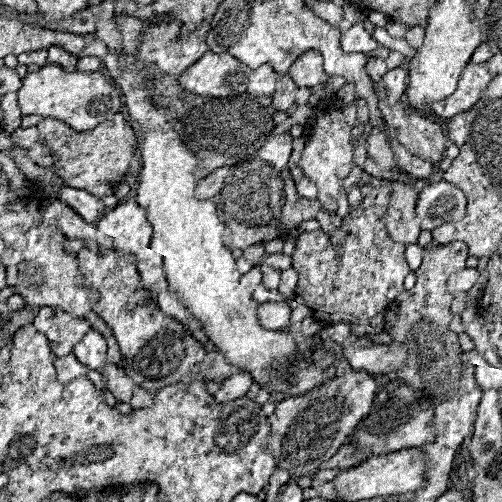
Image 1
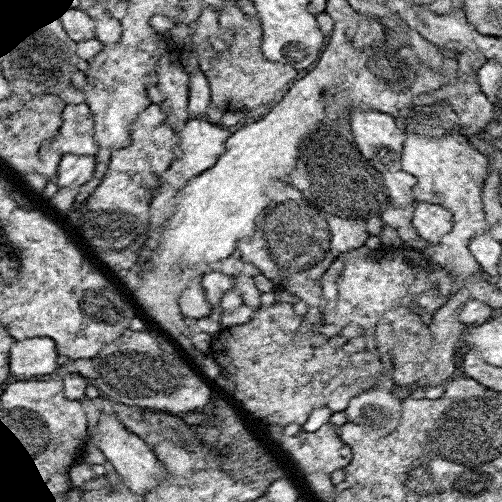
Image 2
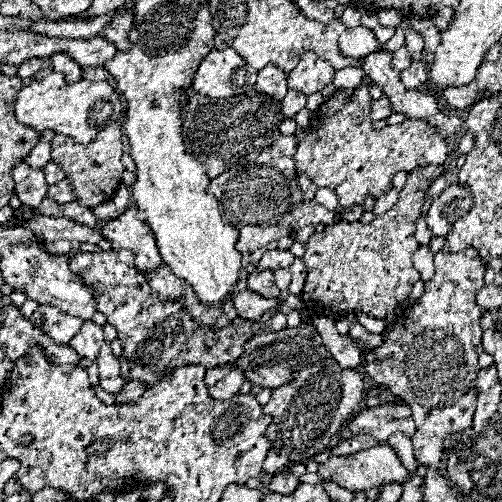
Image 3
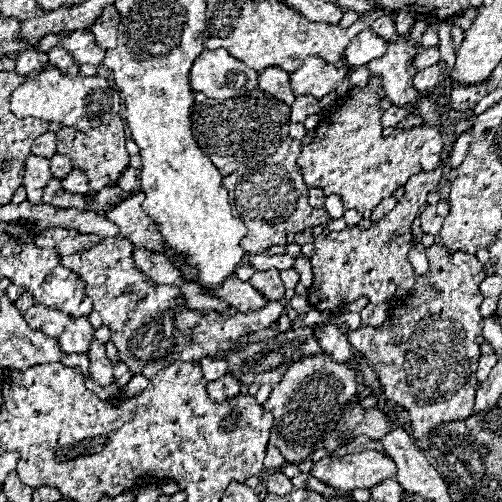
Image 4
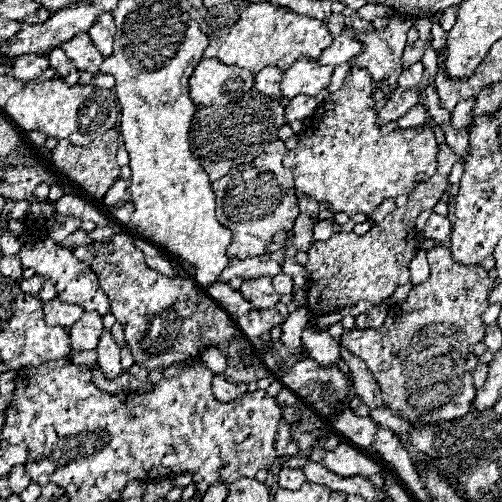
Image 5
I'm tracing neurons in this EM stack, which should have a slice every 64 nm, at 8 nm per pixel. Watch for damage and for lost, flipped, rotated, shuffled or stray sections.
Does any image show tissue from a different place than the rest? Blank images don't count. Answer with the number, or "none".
none

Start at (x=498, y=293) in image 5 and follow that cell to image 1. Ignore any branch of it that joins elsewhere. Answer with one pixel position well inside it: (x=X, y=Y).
(x=463, y=281)

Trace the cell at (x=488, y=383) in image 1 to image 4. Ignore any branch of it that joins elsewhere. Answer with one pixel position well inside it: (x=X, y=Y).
(x=486, y=364)

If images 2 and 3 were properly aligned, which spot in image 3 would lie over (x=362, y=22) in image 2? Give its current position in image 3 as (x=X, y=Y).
(x=111, y=34)

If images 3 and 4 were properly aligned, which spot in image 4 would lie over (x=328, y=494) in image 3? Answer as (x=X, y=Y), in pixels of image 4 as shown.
(x=320, y=497)

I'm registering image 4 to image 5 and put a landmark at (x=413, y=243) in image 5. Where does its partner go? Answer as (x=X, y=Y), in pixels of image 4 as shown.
(x=412, y=237)

